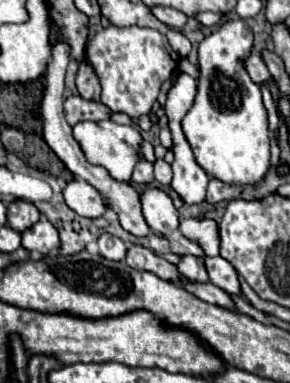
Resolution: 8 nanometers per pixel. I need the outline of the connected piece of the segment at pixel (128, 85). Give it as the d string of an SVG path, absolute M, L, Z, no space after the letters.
M107 26L87 42L85 60L91 64L101 82L101 104L105 104L111 112L125 112L135 119L149 114L161 92L161 84L171 78L181 56L169 46L167 38L159 30Z

